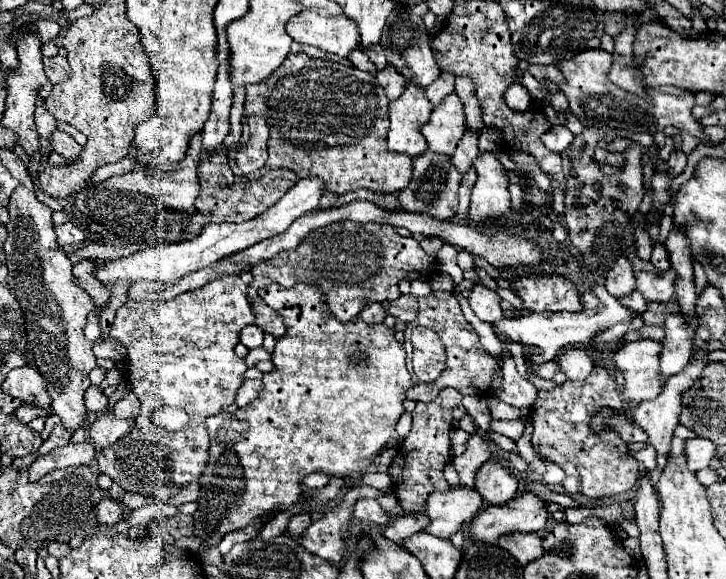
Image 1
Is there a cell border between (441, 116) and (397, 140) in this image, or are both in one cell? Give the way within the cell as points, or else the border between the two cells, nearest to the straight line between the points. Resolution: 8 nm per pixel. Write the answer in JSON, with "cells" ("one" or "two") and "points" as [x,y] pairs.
{"cells":"two","points":[[428,149],[421,130],[429,122],[434,107]]}

